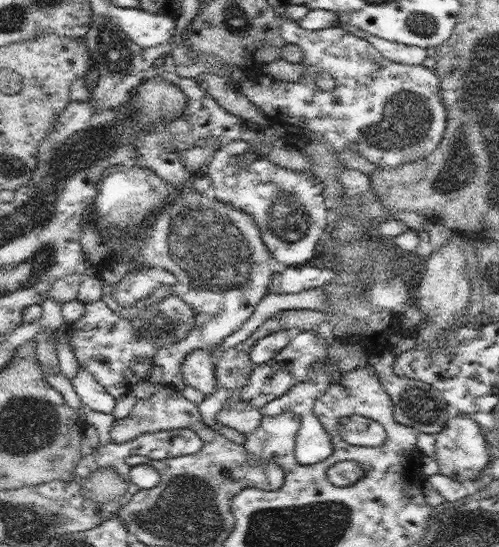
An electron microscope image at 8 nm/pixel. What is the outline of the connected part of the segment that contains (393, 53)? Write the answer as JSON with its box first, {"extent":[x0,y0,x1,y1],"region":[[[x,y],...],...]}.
{"extent":[340,23,427,65],"region":[[[340,23],[340,26],[353,35],[370,42],[384,57],[396,63],[420,65],[427,57],[426,48],[415,45],[404,45],[404,43],[396,41],[386,41],[385,39],[376,37],[376,35],[366,33],[366,31],[360,31],[357,27],[352,27],[352,25],[348,25],[347,23]]]}

